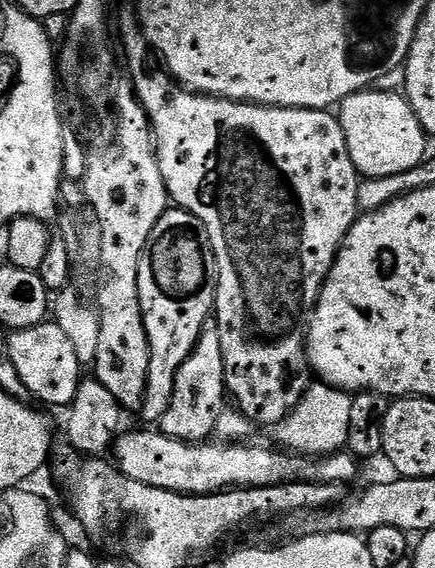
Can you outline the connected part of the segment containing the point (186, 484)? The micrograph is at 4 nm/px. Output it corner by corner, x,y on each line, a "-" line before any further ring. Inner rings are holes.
142,427
136,433
119,432
113,446
113,460
116,467
128,479
136,479
136,483
148,483
148,487
160,487
173,493
220,493
223,489
235,487
264,487
265,485
281,485
288,481
315,481
317,485
345,485
358,477
359,458
353,457
348,451
328,453
313,458
309,455
295,455
290,451
279,451
277,448
265,449
262,445
246,445
250,443
191,443
181,437
166,437
161,431

